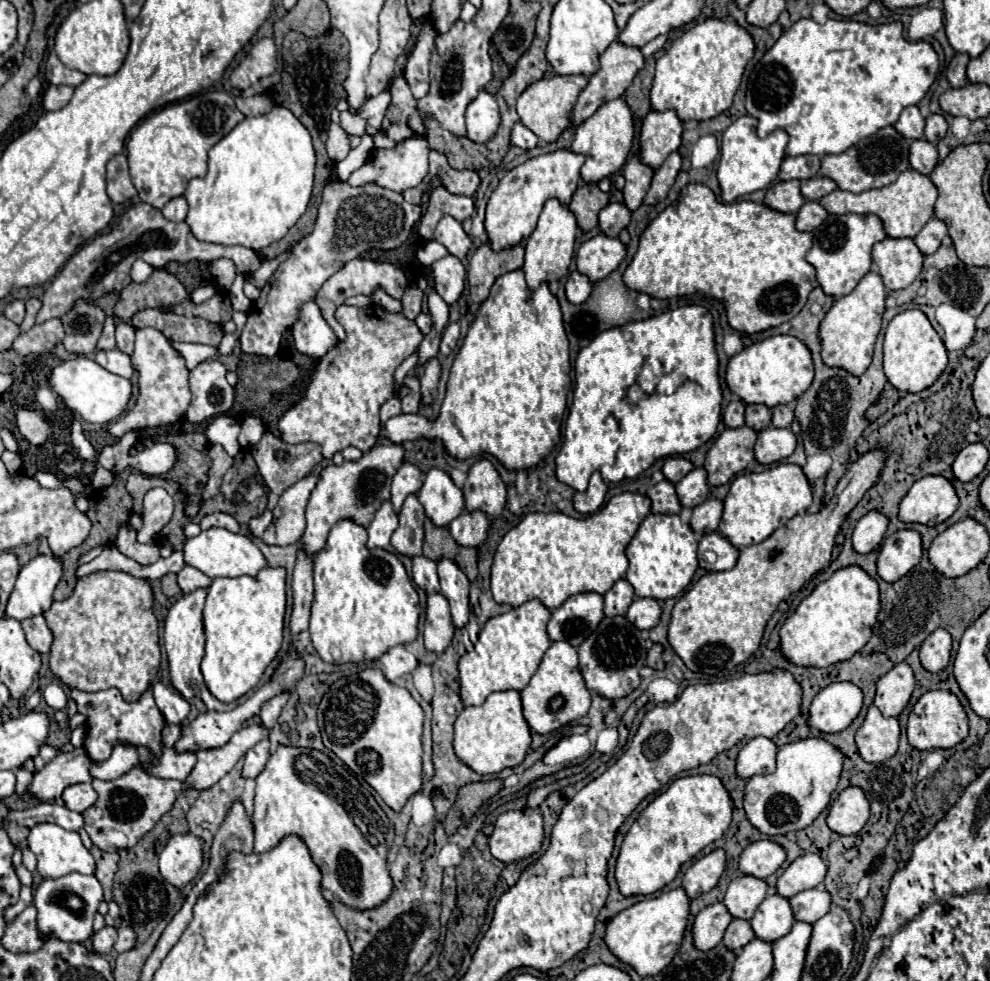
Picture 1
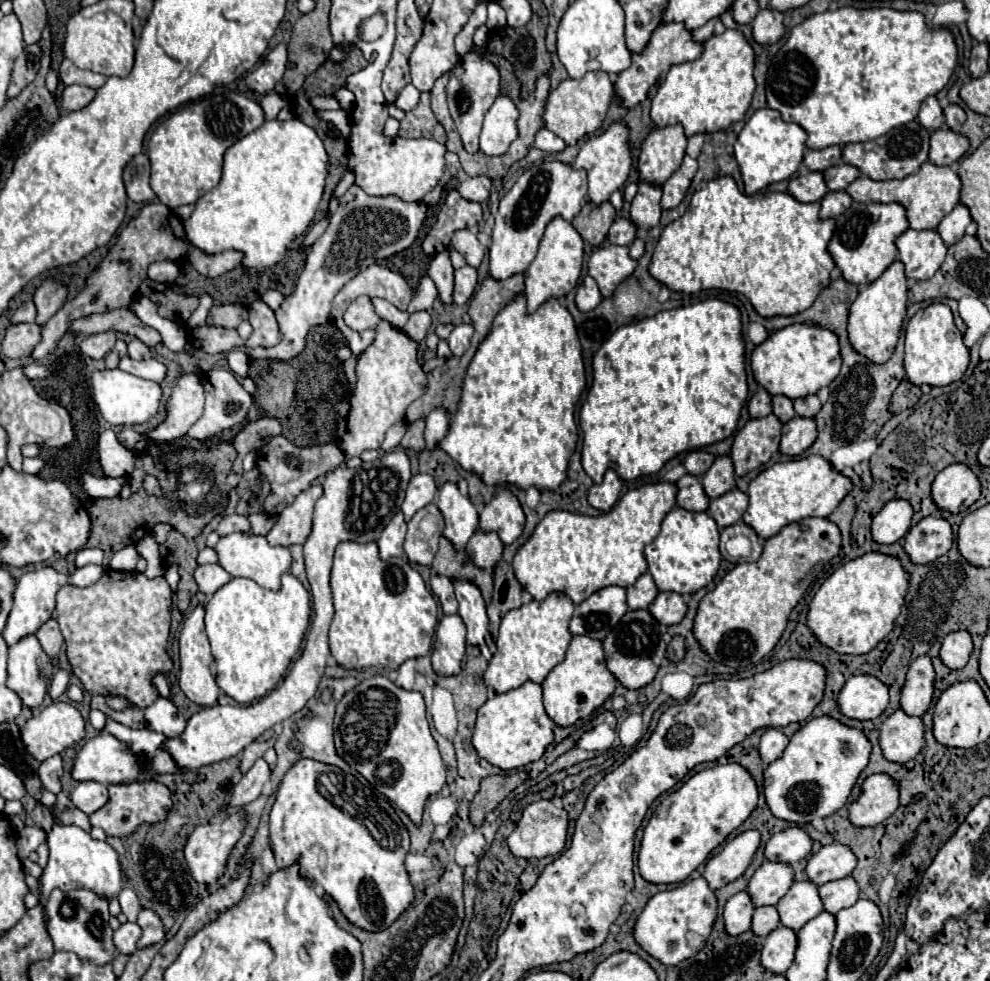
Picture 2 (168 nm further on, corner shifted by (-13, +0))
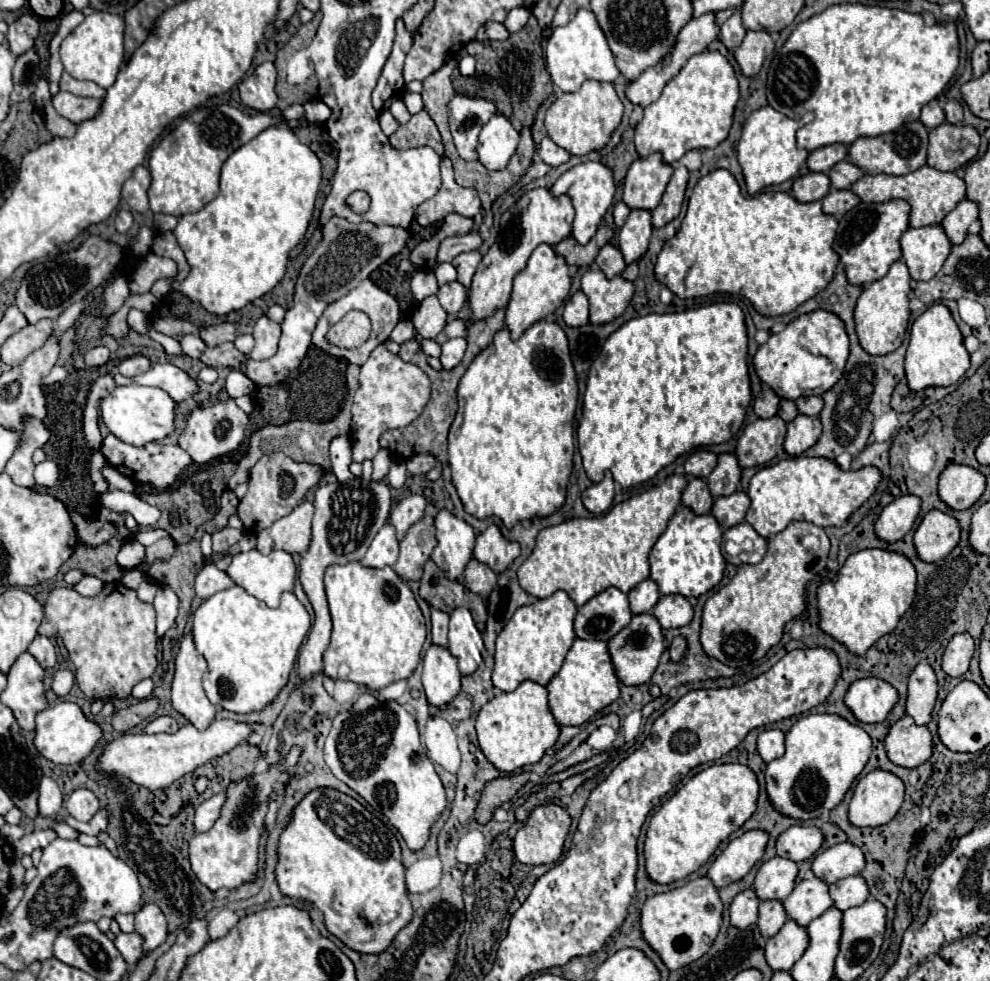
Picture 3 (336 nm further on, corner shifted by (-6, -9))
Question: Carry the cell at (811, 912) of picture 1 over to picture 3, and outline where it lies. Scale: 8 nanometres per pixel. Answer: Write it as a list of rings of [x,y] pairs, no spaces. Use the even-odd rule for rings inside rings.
[[[860,875],[840,879],[830,885],[830,897],[834,901],[834,907],[840,911],[846,911],[850,907],[862,905],[868,897],[868,887]]]

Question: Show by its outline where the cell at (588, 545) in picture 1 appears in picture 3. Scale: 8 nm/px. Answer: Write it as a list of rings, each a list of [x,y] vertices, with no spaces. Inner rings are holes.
[[[672,475],[660,487],[630,497],[600,517],[570,519],[560,525],[544,527],[536,537],[534,551],[518,569],[518,583],[528,595],[538,599],[566,591],[576,607],[582,607],[608,587],[628,593],[650,575],[648,553],[680,505],[684,487],[686,477]]]

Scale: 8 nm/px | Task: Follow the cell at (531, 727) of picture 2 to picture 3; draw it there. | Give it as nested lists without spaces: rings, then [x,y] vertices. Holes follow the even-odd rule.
[[[524,681],[518,685],[518,689],[496,695],[480,709],[476,719],[476,731],[484,757],[498,771],[512,773],[524,765],[538,763],[544,751],[556,743],[560,727],[548,709],[546,687],[534,681]]]

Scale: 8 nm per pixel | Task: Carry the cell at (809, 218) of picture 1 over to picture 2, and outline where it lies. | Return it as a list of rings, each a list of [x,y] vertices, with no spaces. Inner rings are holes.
[[[839,190],[839,192],[827,192],[823,196],[823,200],[821,200],[821,212],[819,212],[819,216],[821,218],[835,218],[841,212],[845,212],[851,206],[851,202],[853,202],[851,196],[847,192],[843,192],[843,190]]]

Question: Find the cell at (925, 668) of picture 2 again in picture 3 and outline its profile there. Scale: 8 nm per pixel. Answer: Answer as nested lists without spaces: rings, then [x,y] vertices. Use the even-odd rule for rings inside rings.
[[[924,661],[924,667],[914,667],[914,671],[910,673],[906,715],[910,715],[916,725],[926,725],[932,717],[936,695],[938,695],[936,675],[932,667]]]

